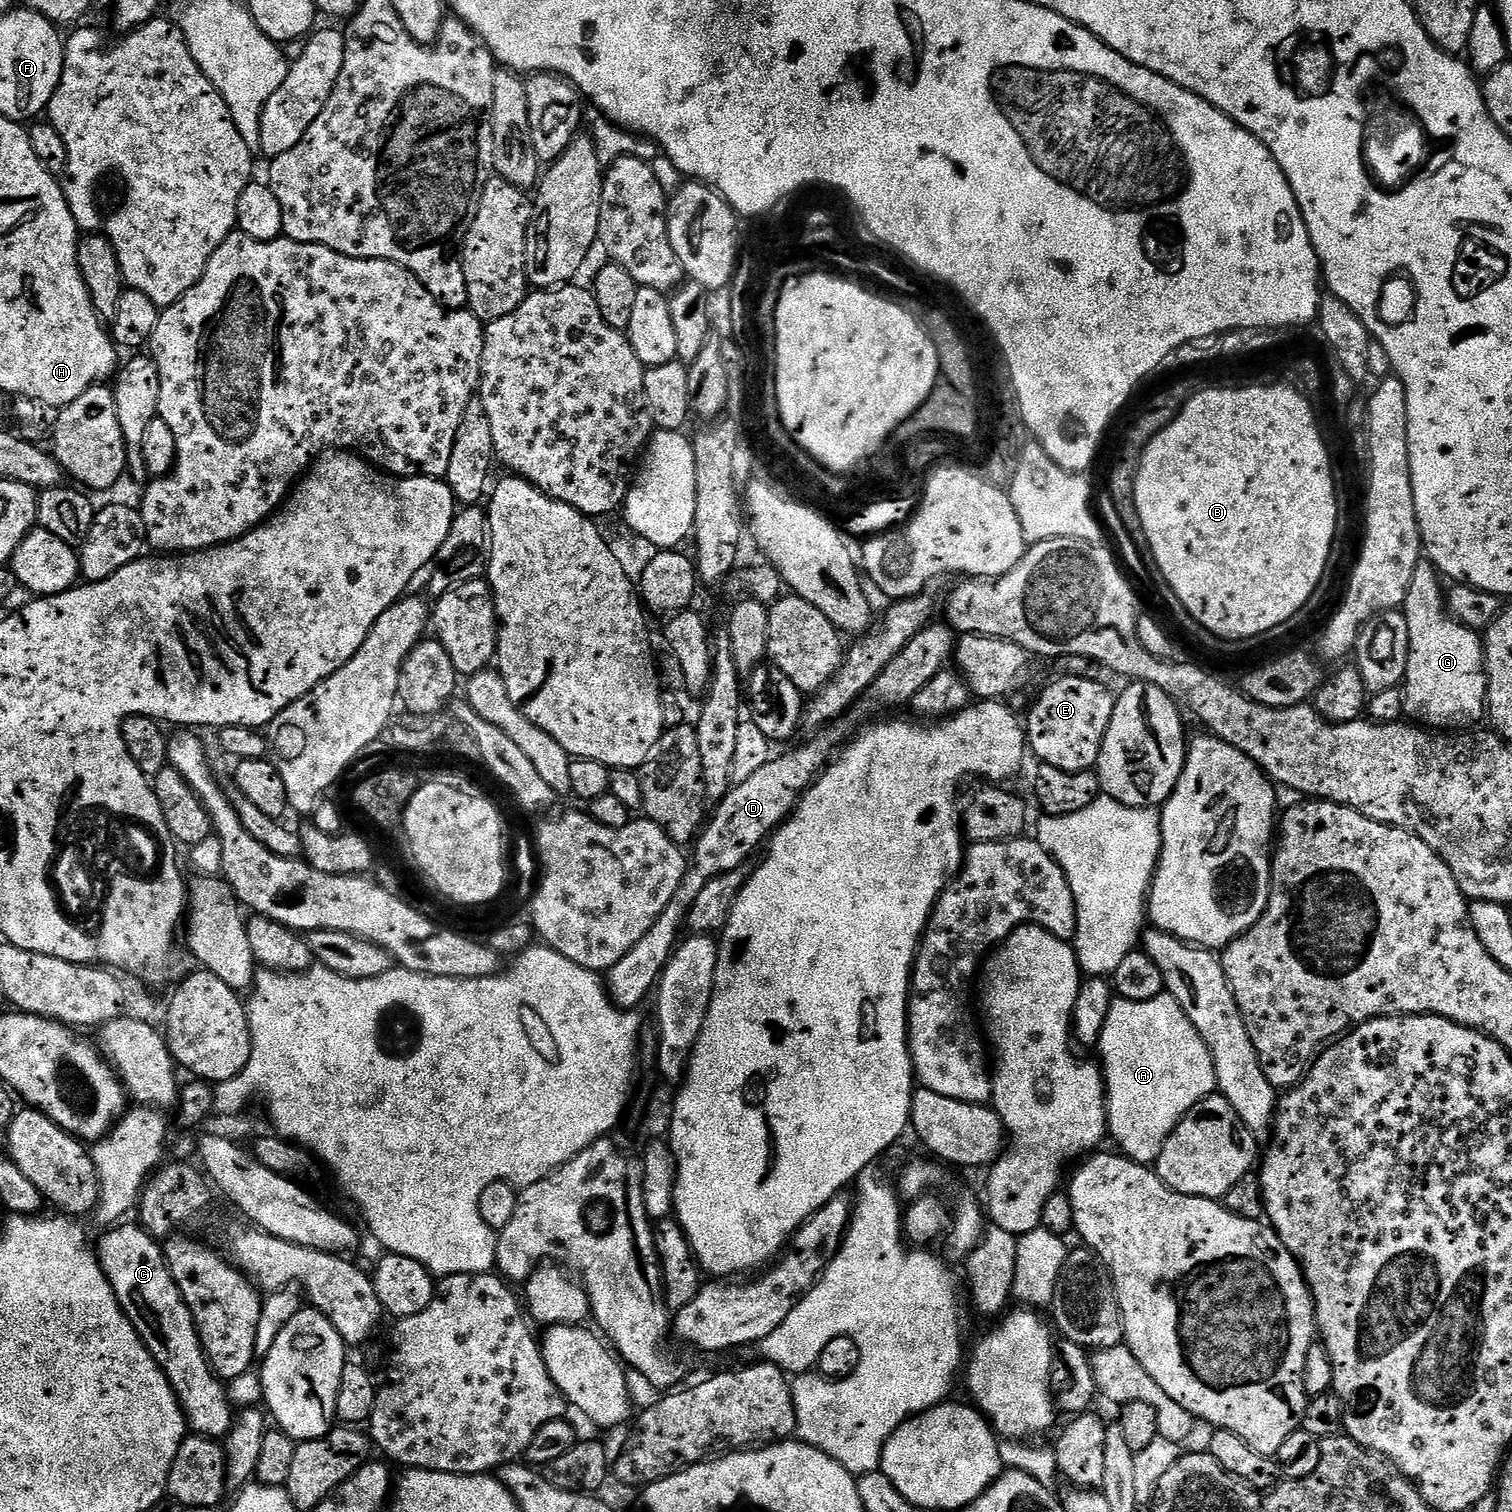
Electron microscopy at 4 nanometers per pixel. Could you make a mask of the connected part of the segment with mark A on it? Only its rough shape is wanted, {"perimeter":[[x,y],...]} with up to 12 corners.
{"perimeter":[[1165,994],[1113,999],[1098,1045],[1111,1139],[1155,1165],[1217,1091]]}

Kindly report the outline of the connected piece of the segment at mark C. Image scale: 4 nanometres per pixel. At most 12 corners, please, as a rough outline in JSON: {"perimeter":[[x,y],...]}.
{"perimeter":[[112,1226],[100,1265],[193,1433],[228,1435],[234,1405],[161,1241]]}

